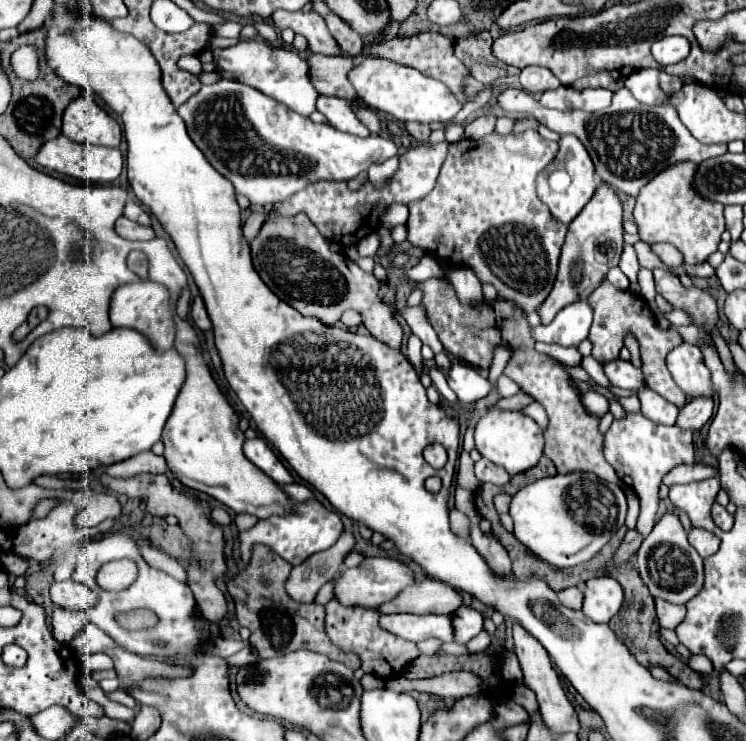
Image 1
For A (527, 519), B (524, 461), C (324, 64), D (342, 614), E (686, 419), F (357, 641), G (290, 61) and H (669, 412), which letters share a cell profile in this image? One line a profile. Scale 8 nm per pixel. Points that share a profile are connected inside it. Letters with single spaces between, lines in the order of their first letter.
A
B
C
D F
E
G
H

